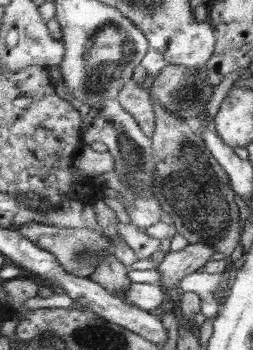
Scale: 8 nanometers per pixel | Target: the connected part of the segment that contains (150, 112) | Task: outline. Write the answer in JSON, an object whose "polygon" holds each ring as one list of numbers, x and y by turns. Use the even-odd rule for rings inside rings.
{"polygon":[[130,80,122,86,117,99,122,107,134,116,142,131,151,136,156,127,156,117,154,117,153,103,148,91,136,84,136,81]]}

